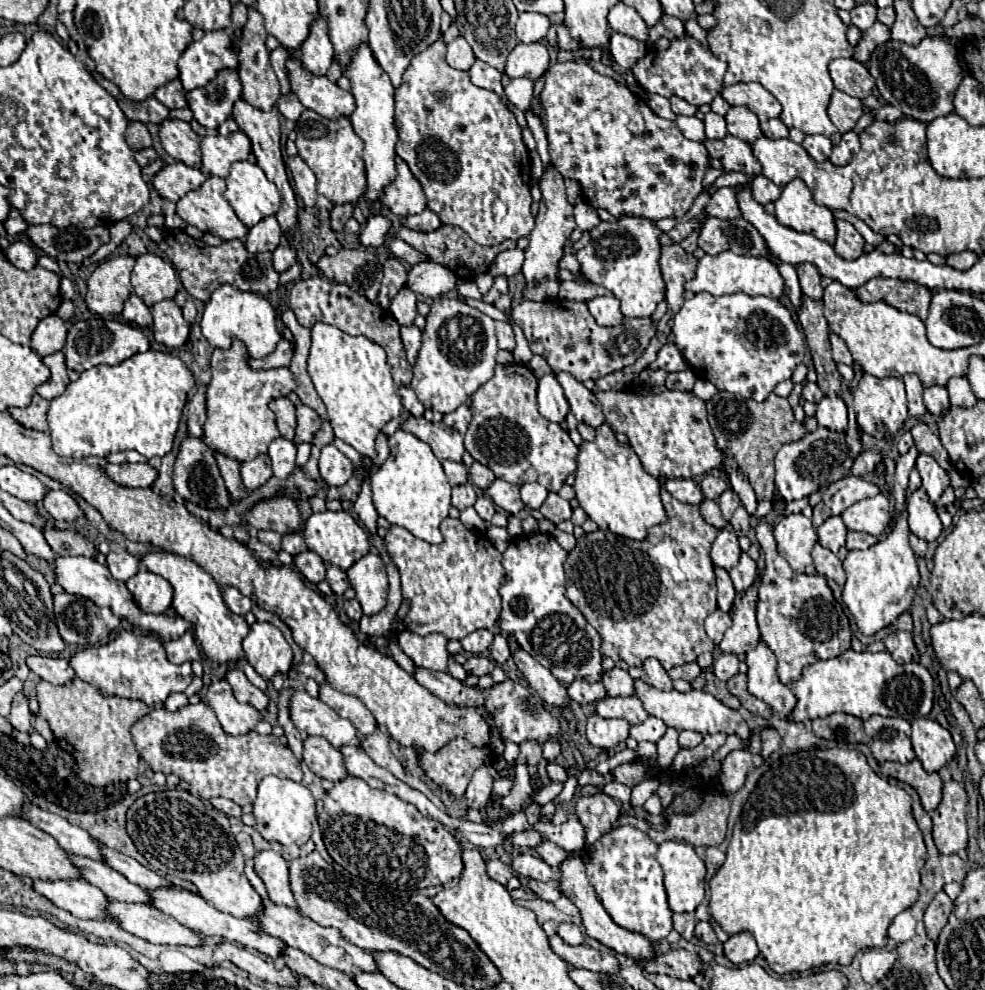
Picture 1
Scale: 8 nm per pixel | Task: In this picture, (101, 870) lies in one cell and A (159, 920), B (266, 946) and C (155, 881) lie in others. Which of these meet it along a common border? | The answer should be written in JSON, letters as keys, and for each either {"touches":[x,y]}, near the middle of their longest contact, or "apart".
{"A":{"touches":[131,903]},"B":{"touches":[151,897]},"C":{"touches":[125,876]}}

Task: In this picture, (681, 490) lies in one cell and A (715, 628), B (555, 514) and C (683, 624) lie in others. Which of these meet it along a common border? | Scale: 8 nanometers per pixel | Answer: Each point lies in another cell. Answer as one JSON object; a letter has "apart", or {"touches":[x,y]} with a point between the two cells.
{"A":"apart","B":"apart","C":{"touches":[677,498]}}

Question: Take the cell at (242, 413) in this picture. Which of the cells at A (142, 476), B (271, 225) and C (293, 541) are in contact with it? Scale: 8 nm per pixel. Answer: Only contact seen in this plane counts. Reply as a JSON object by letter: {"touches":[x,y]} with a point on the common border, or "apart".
{"A":"apart","B":"apart","C":"apart"}

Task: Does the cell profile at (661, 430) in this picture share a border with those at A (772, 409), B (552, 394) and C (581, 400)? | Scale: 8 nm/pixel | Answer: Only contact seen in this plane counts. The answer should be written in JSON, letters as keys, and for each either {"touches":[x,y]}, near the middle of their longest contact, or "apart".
{"A":{"touches":[728,455]},"B":"apart","C":{"touches":[601,407]}}

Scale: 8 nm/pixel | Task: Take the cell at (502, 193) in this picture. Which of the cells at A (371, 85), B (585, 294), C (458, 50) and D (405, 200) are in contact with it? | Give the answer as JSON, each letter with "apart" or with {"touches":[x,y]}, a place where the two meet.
{"A":{"touches":[394,123]},"B":"apart","C":{"touches":[451,65]},"D":{"touches":[417,180]}}

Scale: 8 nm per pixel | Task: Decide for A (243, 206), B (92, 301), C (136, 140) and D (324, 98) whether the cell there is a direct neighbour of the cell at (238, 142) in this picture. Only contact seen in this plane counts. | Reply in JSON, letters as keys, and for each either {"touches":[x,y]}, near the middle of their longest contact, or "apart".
{"A":{"touches":[231,166]},"B":"apart","C":"apart","D":"apart"}

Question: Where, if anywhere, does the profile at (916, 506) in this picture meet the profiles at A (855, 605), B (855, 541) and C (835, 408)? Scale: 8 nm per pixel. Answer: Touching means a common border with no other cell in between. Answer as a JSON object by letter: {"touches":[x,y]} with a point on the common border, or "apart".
{"A":{"touches":[906,521]},"B":"apart","C":"apart"}

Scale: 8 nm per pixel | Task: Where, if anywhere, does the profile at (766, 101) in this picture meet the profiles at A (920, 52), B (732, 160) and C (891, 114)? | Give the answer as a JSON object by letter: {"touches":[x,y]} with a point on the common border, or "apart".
{"A":"apart","B":"apart","C":"apart"}

